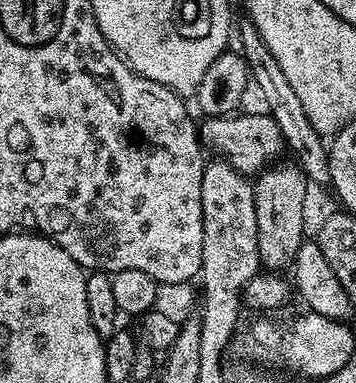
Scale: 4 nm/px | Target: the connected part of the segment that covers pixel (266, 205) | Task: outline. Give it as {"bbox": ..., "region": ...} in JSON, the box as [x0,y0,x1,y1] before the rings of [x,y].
{"bbox":[254,163,309,270],"region":[[[273,163],[254,180],[254,214],[258,218],[258,250],[260,262],[268,270],[284,270],[295,261],[306,237],[302,226],[302,204],[309,179],[299,164]]]}

